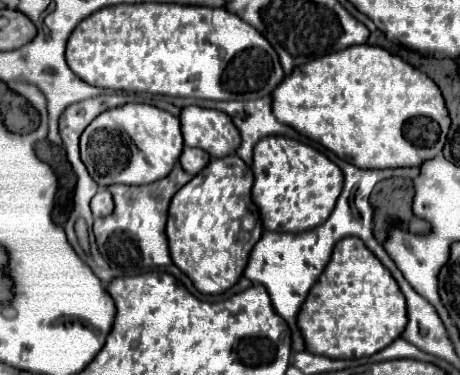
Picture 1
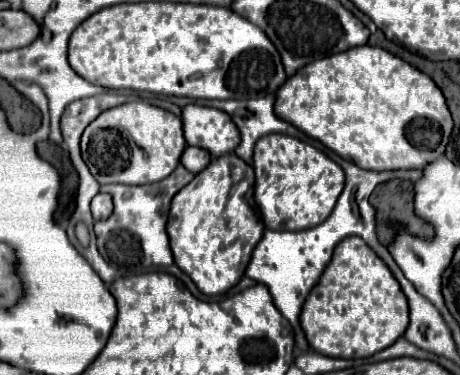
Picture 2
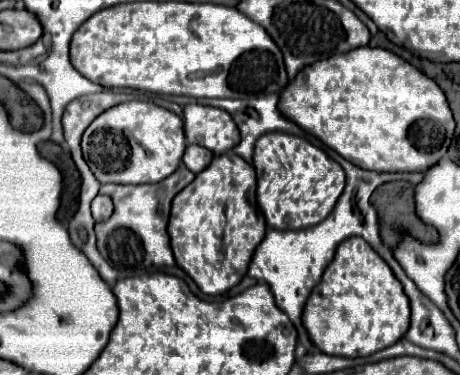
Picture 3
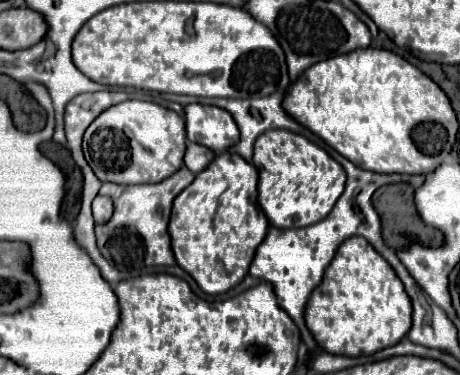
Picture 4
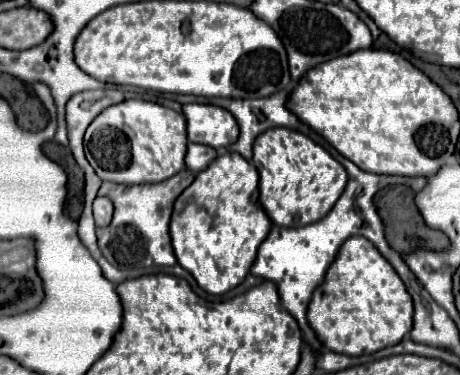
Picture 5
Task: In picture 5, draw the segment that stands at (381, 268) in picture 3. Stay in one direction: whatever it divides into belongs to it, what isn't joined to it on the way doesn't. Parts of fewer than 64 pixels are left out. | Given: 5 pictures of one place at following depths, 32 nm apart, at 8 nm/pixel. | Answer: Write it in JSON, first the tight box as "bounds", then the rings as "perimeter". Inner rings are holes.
{"bounds":[308,236,414,356],"perimeter":[[[352,236],[342,244],[336,260],[326,272],[324,282],[314,290],[308,306],[308,322],[316,330],[322,344],[334,352],[348,356],[372,354],[386,346],[398,344],[412,330],[412,316],[414,316],[414,304],[412,296],[404,288],[404,282],[400,280],[400,276],[396,276],[396,270],[388,264],[388,260],[380,256],[378,248],[364,236]]]}

